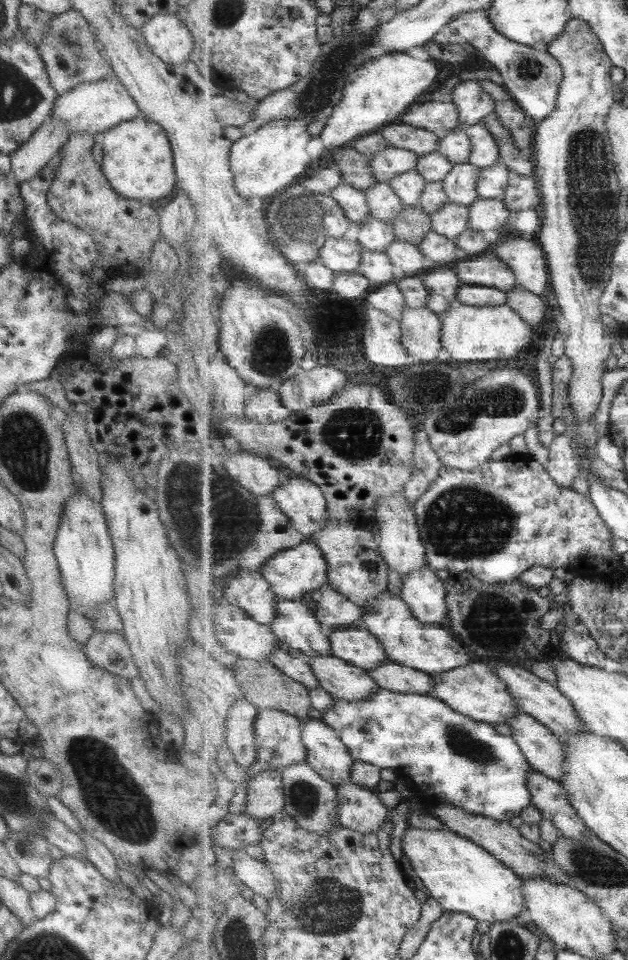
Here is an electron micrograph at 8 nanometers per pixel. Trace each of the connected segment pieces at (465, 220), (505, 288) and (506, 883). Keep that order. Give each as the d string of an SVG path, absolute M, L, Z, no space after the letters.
M449 202L439 212L432 214L433 231L457 240L470 226L470 208Z
M492 251L477 258L463 255L453 268L465 285L487 286L506 293L519 286L509 264L505 264L497 253Z
M407 824L401 840L409 860L430 897L445 911L464 912L479 922L522 921L527 916L522 879L488 849L450 829L423 829Z

